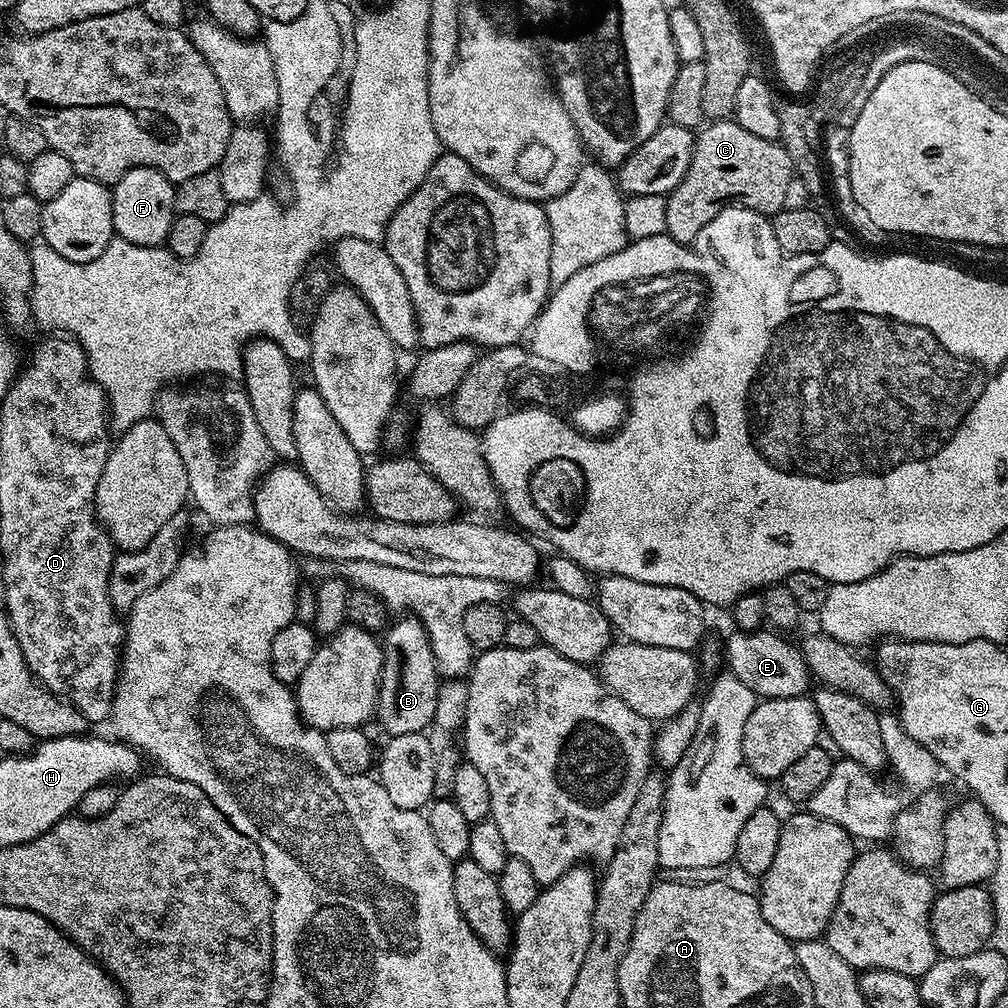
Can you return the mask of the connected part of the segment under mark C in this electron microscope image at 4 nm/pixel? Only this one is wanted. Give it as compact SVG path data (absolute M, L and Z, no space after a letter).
M735 119L718 120L699 129L692 146L692 161L678 186L666 196L666 235L679 244L691 245L715 216L735 202L741 208L753 208L763 216L773 217L785 208L786 192L794 175L793 153L783 143L760 138L742 130Z

